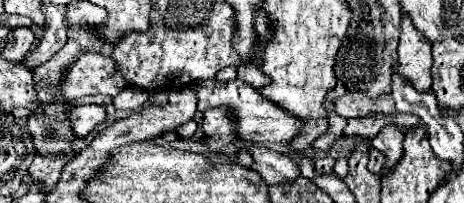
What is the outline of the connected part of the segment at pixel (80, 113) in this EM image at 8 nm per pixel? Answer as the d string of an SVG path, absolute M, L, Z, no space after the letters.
M84 105L84 107L74 107L68 113L72 131L76 137L86 137L94 125L100 125L106 119L106 111L102 105Z

